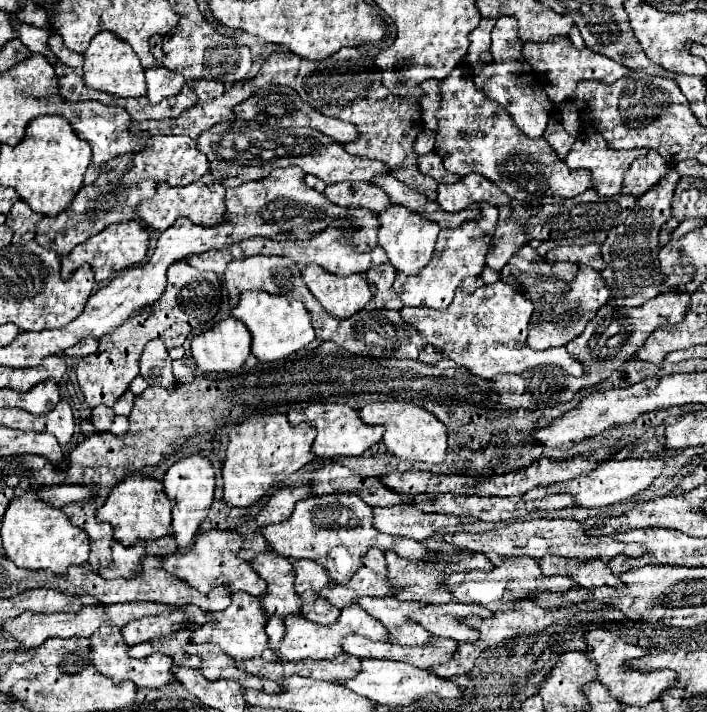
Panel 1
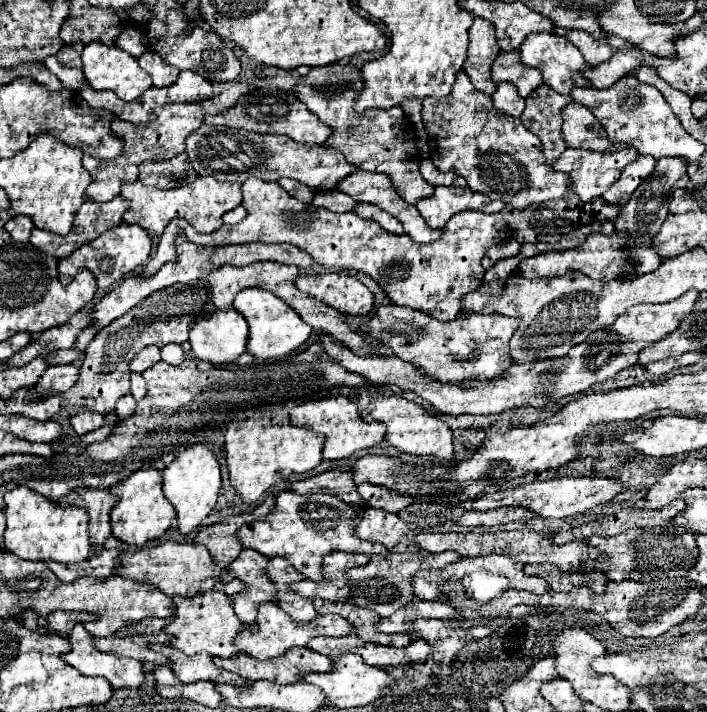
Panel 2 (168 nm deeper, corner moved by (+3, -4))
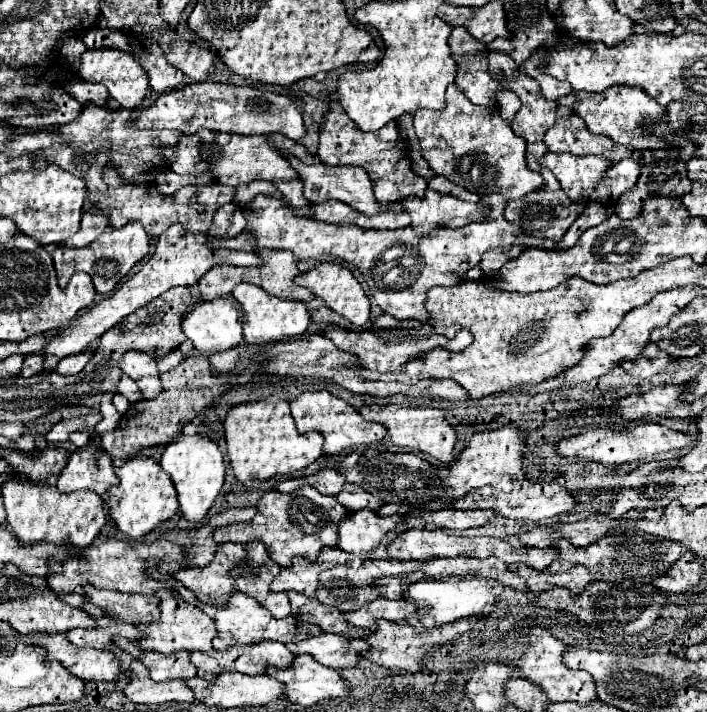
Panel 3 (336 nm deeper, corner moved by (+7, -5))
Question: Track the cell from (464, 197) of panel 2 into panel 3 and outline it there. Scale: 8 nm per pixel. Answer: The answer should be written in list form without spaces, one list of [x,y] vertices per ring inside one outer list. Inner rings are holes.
[[[426,189],[424,197],[406,197],[404,207],[418,235],[428,235],[440,227],[462,227],[470,221],[482,221],[488,215],[488,207],[480,203],[468,203],[432,189]]]

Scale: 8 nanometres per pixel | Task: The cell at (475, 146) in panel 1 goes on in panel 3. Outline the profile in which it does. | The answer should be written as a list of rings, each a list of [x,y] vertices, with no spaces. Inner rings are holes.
[[[450,83],[446,89],[446,109],[432,111],[432,109],[420,109],[414,113],[414,131],[420,139],[420,147],[424,153],[424,159],[428,161],[430,169],[436,175],[442,175],[456,185],[470,189],[470,191],[482,191],[482,193],[502,193],[510,191],[510,199],[522,199],[534,191],[540,191],[544,187],[544,179],[540,173],[530,171],[526,167],[524,159],[524,139],[518,137],[510,125],[500,117],[498,107],[478,107],[466,99],[466,95],[460,93],[456,83]]]

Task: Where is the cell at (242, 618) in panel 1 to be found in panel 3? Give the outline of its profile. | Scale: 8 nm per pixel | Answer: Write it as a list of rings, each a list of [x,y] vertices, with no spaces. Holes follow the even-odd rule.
[[[160,589],[158,593],[160,599],[160,621],[154,623],[140,623],[136,625],[144,637],[138,641],[142,649],[148,651],[158,651],[164,655],[176,655],[176,651],[202,651],[202,653],[212,653],[212,639],[216,637],[216,621],[212,621],[200,607],[196,607],[194,603],[188,603],[184,599],[180,599],[174,591],[168,589]]]

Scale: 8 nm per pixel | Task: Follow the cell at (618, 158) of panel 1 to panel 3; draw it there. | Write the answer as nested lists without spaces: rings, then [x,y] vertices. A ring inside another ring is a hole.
[[[546,153],[540,159],[540,165],[548,167],[556,175],[570,199],[584,201],[594,193],[596,185],[608,171],[610,161],[594,155],[576,157],[570,153]]]

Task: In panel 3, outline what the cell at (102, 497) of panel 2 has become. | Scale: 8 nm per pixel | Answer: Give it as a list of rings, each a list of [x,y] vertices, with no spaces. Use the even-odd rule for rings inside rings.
[[[88,443],[86,447],[70,455],[56,485],[60,493],[90,489],[102,497],[116,483],[118,483],[118,477],[114,475],[112,461],[108,461],[104,451],[100,451],[96,443]]]

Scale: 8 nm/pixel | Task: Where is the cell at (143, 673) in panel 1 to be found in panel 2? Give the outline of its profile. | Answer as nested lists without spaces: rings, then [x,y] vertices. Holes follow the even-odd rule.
[[[76,626],[76,630],[68,634],[68,640],[72,648],[64,654],[64,662],[80,670],[80,674],[102,676],[112,684],[112,688],[138,688],[144,682],[142,662],[96,650],[92,636],[84,630],[84,626]]]

